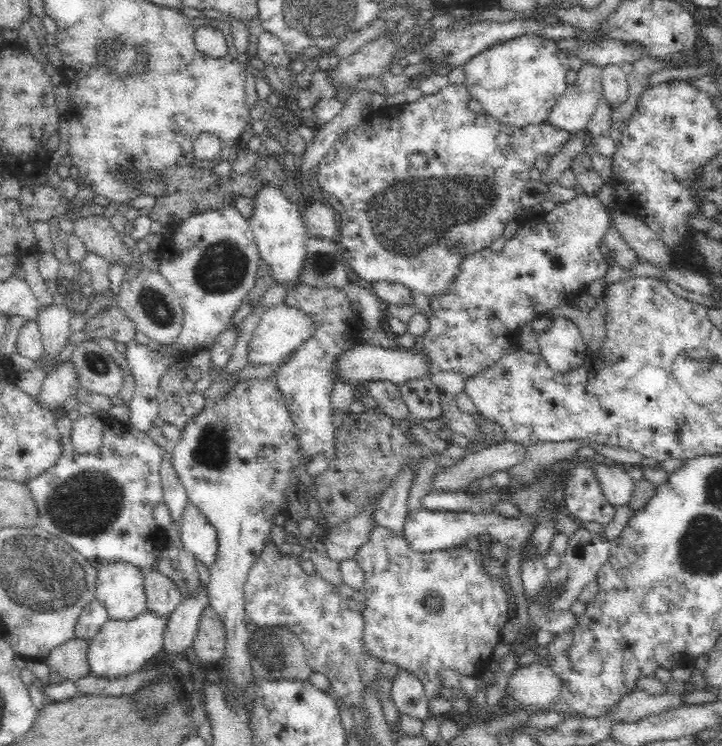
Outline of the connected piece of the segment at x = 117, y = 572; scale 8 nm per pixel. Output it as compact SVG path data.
M126 561L102 563L98 566L96 599L106 607L108 618L131 619L147 609L143 575L140 567Z

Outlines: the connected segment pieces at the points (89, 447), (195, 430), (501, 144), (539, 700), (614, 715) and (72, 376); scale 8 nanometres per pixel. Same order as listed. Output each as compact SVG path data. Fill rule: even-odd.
M79 415L72 424L72 446L78 453L94 452L100 446L104 421L95 415Z
M261 379L242 380L230 395L217 398L216 406L208 405L202 410L202 414L188 422L188 426L184 426L184 432L180 434L180 440L172 449L172 463L184 484L188 502L200 509L217 532L218 554L214 566L209 570L209 583L204 587L207 591L208 606L220 617L225 628L225 653L222 659L226 674L222 688L232 709L248 722L249 730L254 716L253 710L248 710L248 700L252 694L250 688L254 686L257 676L252 669L252 659L248 652L250 633L246 627L248 620L243 584L253 558L258 556L266 539L270 537L274 514L282 513L285 508L283 494L289 482L295 478L292 470L296 466L308 464L308 460L299 456L301 450L293 442L291 420L279 395L280 391L274 382Z
M450 83L440 89L440 92L436 92L436 94L423 94L415 102L377 108L370 115L365 116L358 126L341 134L336 139L336 142L332 144L331 149L327 150L326 154L323 154L322 160L314 170L314 185L317 191L324 196L324 202L337 212L337 218L339 219L337 235L339 252L342 254L344 261L347 262L352 276L357 280L364 280L364 282L369 282L371 285L375 283L390 283L392 285L400 283L418 294L424 294L427 298L440 298L440 296L450 293L450 290L453 290L454 282L457 282L456 277L461 274L463 261L480 253L485 248L489 248L493 240L502 236L508 222L519 220L518 214L521 210L520 194L522 194L526 181L530 179L528 174L534 167L537 156L550 157L558 154L570 138L582 138L585 142L585 149L589 152L596 146L597 136L594 136L588 129L570 132L554 127L552 123L547 121L529 124L522 128L510 126L500 121L500 119L488 115L486 112L476 114L476 112L470 110L466 105L470 99L471 96L466 83Z
M536 662L525 667L517 666L517 668L511 672L503 697L506 698L506 700L510 700L510 702L520 704L521 707L536 706L537 710L547 710L547 706L552 701L555 701L558 687L559 680L557 680L557 676L554 676L551 670L545 667L543 662Z
M636 689L622 697L617 705L608 713L608 719L614 726L616 723L634 723L651 714L684 707L684 702L676 700L677 696L668 694L650 694Z
M69 360L61 362L60 366L46 376L43 383L43 390L38 397L44 405L58 410L62 404L65 404L68 398L75 395L80 387L81 379L76 363Z

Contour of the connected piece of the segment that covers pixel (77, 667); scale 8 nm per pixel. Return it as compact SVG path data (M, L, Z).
M74 637L53 648L45 662L50 670L56 670L64 680L80 680L91 673L88 650L89 644L86 639Z

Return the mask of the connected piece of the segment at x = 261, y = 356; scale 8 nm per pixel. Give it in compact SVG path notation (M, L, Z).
M281 302L266 308L249 342L250 361L256 365L277 366L281 360L296 352L302 344L306 344L308 340L312 339L316 326L315 318L298 306L289 306L289 304Z

